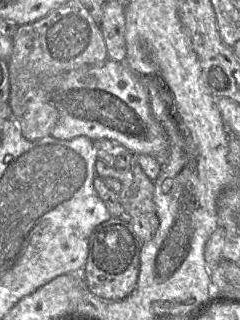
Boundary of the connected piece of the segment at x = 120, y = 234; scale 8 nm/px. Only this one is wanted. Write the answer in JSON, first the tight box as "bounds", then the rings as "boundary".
{"bounds":[82,217,142,300],"boundary":[[[112,217],[98,225],[91,234],[88,259],[82,270],[89,290],[94,295],[109,300],[128,297],[137,286],[141,245],[142,242],[125,217]]]}

